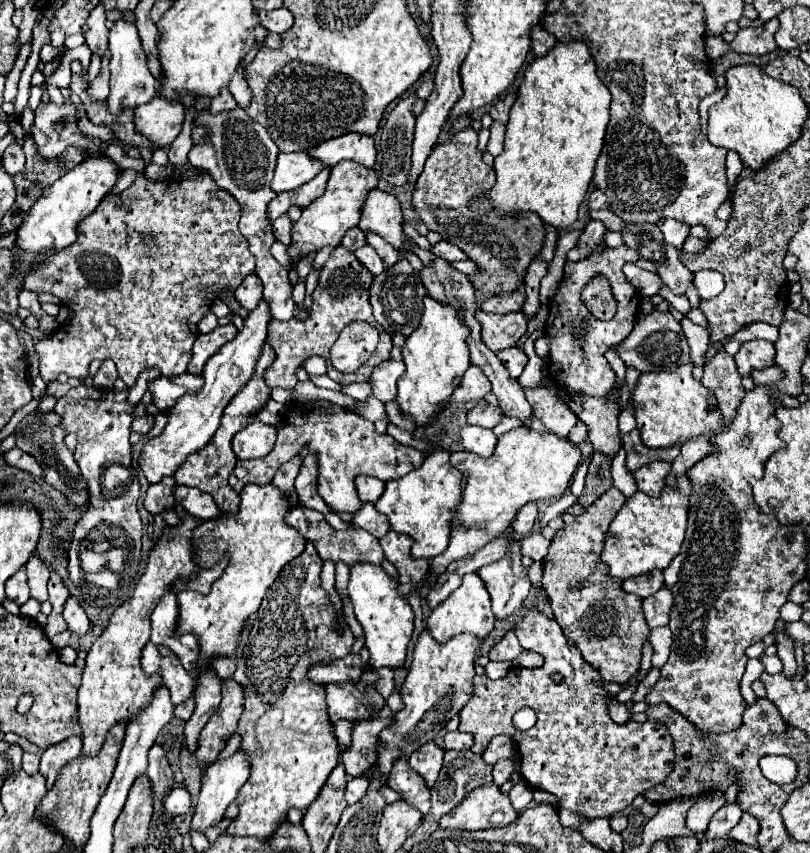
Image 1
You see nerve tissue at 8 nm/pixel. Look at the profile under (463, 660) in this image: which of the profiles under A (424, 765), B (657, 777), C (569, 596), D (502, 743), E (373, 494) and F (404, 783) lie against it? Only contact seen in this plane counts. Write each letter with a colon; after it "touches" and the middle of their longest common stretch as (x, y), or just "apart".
A: touches (419, 746)
B: touches (472, 694)
C: apart
D: apart
E: apart
F: touches (394, 762)

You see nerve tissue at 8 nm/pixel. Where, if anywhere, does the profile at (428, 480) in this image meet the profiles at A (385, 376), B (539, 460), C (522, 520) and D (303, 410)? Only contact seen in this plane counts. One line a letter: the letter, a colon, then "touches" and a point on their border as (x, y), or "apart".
A: apart
B: touches (455, 509)
C: apart
D: touches (408, 472)

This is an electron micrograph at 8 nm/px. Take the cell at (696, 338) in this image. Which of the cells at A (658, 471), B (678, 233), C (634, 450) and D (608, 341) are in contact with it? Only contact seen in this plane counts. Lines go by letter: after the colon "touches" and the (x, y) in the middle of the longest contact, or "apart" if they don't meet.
A: apart
B: apart
C: apart
D: apart

